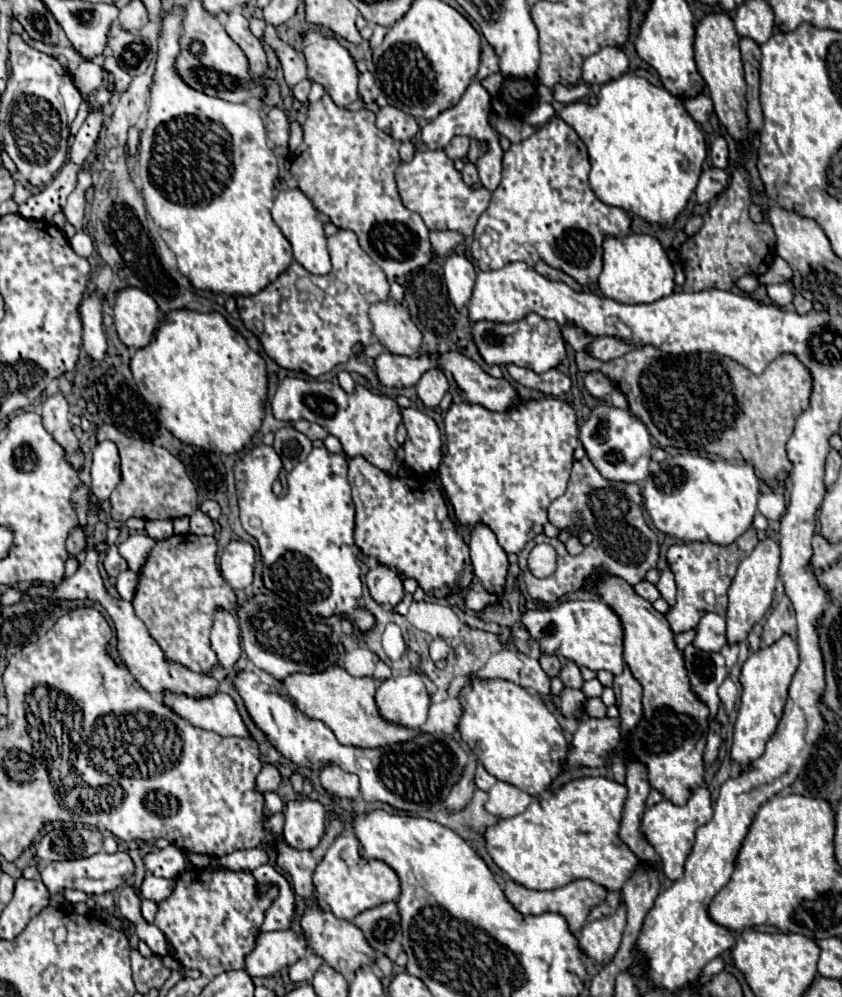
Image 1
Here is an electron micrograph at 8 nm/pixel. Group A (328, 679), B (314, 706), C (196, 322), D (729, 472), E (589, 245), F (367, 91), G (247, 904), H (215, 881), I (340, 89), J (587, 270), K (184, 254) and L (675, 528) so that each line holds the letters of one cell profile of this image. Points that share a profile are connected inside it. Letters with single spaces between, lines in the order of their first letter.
A B
C
D L
E J
F
G H
I
K

